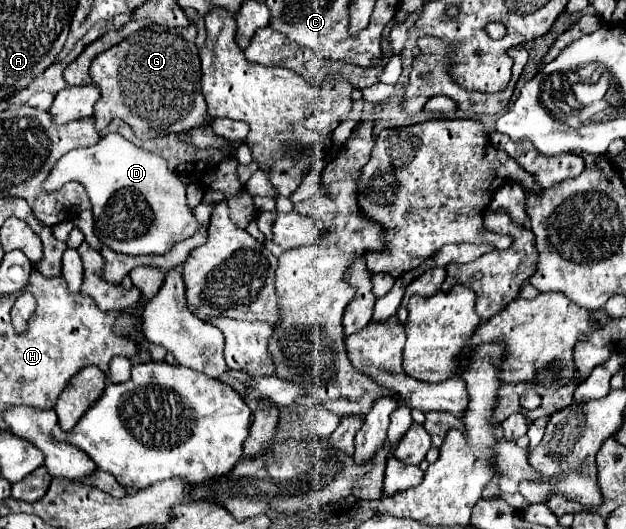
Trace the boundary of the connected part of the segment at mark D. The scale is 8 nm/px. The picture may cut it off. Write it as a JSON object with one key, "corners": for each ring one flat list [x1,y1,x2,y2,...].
{"corners":[[108,133,102,137,96,145,86,149,74,149,66,153,50,171,48,179,42,183,42,189,46,193,62,189,66,183,78,181,84,185,86,193,92,205,94,220,94,232,98,231,98,239,102,245,110,247,116,253,124,255,164,255,168,249,172,249,174,243,192,237,198,229,198,223,192,215,192,211,186,207,186,185,182,179,168,169,168,163,154,153,142,151,128,139,124,139,118,133]]}

